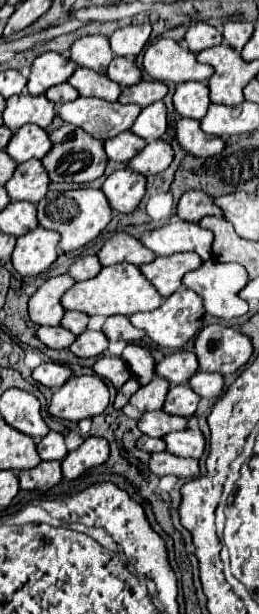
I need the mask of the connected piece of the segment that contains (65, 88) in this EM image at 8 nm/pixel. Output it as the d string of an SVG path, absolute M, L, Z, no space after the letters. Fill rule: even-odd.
M59 84L59 86L49 88L45 96L47 96L51 102L55 102L55 104L63 104L63 102L77 100L77 98L79 98L79 92L77 92L71 84Z

